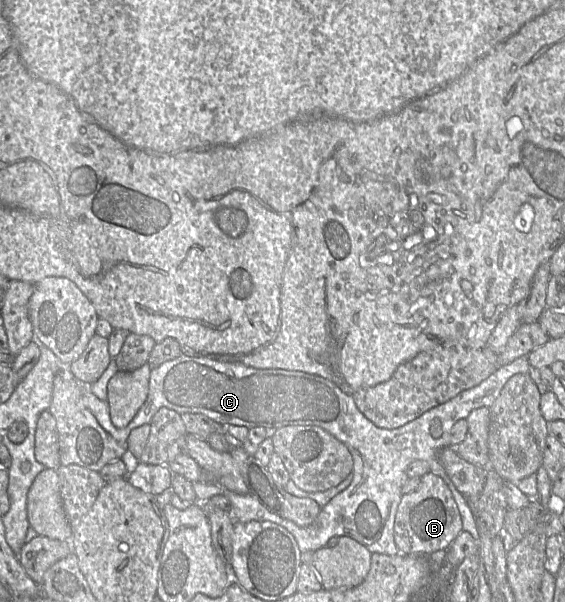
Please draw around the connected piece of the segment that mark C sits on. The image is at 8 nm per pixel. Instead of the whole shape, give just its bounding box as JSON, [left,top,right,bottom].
[80,354,530,556]

